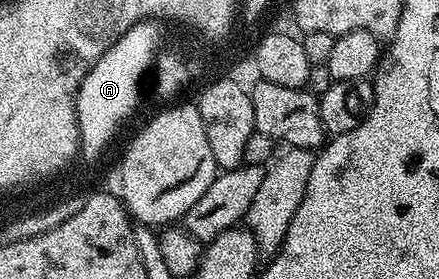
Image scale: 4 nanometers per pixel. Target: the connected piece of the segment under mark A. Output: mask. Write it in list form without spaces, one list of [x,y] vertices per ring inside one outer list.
[[[153,20],[137,22],[127,32],[123,32],[123,36],[87,72],[87,76],[81,82],[81,87],[77,89],[77,123],[81,137],[79,150],[108,151],[111,146],[109,141],[116,136],[121,121],[136,108],[137,101],[141,98],[141,85],[145,82],[145,73],[148,75],[154,69],[159,58],[157,41],[160,40],[161,34],[157,31],[157,26],[158,23]]]

